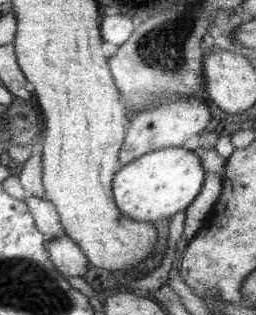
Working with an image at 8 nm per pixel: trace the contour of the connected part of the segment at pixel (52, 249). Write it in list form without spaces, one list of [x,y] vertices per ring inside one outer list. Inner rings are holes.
[[[61,233],[45,243],[49,260],[62,276],[83,277],[88,272],[88,262],[67,235]]]

